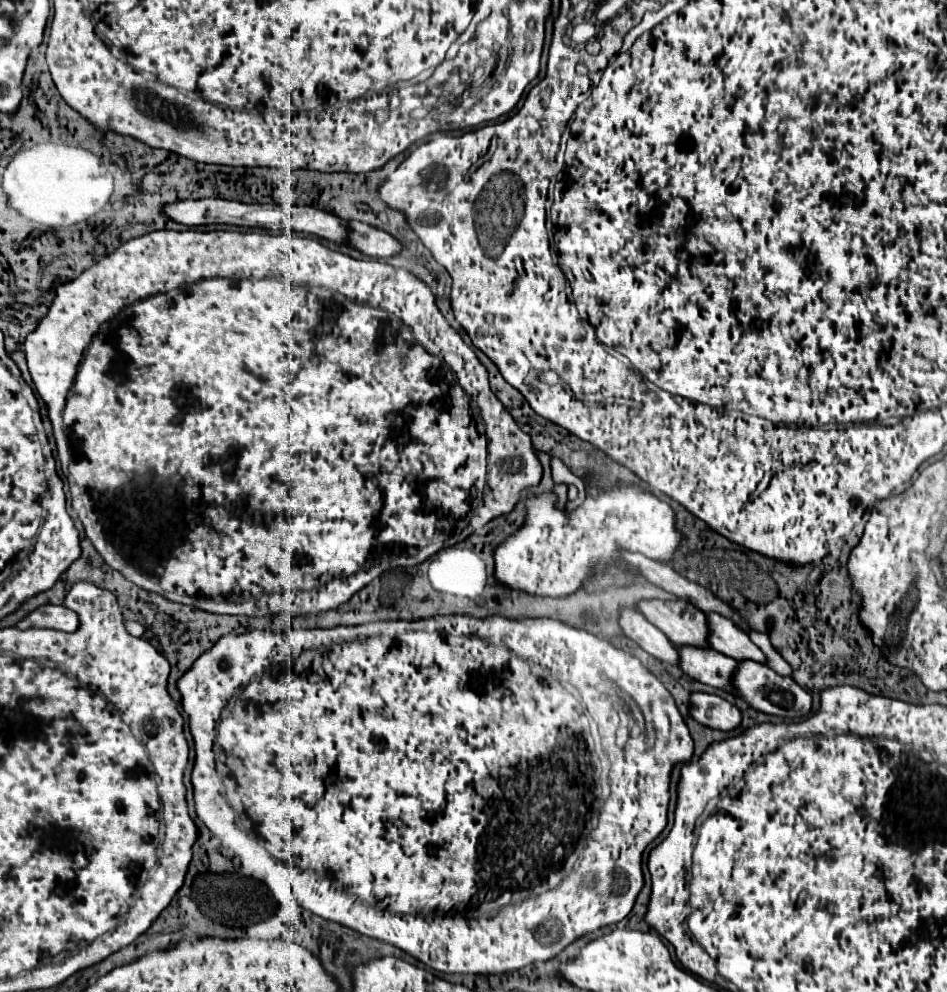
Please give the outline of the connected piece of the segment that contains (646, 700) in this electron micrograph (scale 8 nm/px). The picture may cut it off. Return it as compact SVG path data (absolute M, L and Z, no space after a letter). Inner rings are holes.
M436 615L436 617L430 617L430 627L428 627L428 621L374 621L374 623L368 623L368 625L354 625L354 627L348 627L348 625L338 625L338 627L332 627L332 629L298 629L294 631L290 629L288 633L288 645L286 645L286 633L274 633L274 631L260 631L260 629L254 629L254 631L248 631L248 633L242 633L242 635L236 635L236 633L228 633L224 637L220 637L212 649L204 651L196 661L194 661L194 667L190 667L180 679L178 679L178 691L182 695L182 707L184 711L188 713L188 721L190 721L190 733L194 737L194 747L196 747L196 761L194 761L194 769L192 769L192 785L194 785L194 803L196 803L196 813L198 817L206 823L206 827L220 839L220 789L224 789L224 797L226 801L230 803L230 807L234 807L234 811L244 817L250 827L256 831L256 839L262 843L262 847L276 859L284 861L286 865L294 867L296 869L296 875L294 875L294 883L292 883L292 889L294 889L294 895L298 897L298 903L302 909L306 911L312 911L314 915L320 915L324 919L330 919L330 921L336 921L336 923L342 923L358 933L364 933L368 935L370 931L386 931L386 939L382 939L384 943L390 943L402 951L406 951L408 955L412 955L414 959L422 961L424 965L428 965L430 969L434 971L440 971L440 973L480 973L480 975L490 975L490 973L508 973L508 971L518 971L526 965L532 965L532 963L538 963L538 961L548 961L552 957L556 957L558 953L562 953L570 943L574 943L578 937L586 935L586 933L592 933L604 925L612 925L612 923L618 923L622 921L634 907L634 901L644 885L644 873L642 873L642 853L644 849L648 847L648 843L652 843L660 833L662 829L666 827L666 811L668 811L668 801L670 801L670 771L672 771L672 765L678 763L678 761L688 761L692 757L692 751L694 751L694 745L692 745L692 737L688 733L688 727L682 719L682 715L678 713L676 709L676 703L674 703L674 697L668 693L668 689L656 679L656 675L652 675L634 655L630 655L628 651L622 651L620 647L612 645L610 641L606 641L604 637L598 637L586 629L580 629L580 627L572 627L568 623L562 623L558 619L548 619L548 617L536 617L536 619L510 619L510 617L502 617L502 615L490 615L490 617L484 617L484 619L478 619L478 617L472 617L472 615ZM378 625L392 625L390 633L384 633L384 631L378 631ZM338 631L356 631L358 633L366 633L366 637L350 637L350 639L342 639L338 635ZM606 681L610 681L612 685L616 685L620 691L628 693L636 705L640 707L644 719L646 719L646 727L648 727L648 735L646 737L640 737L638 741L628 741L624 747L616 743L616 729L618 729L618 713L614 709L606 709L606 701L602 701L602 693L608 691L606 689ZM234 695L234 705L230 709L230 713L226 711L220 719L218 719L218 713L222 711L222 707L226 705L226 701ZM288 727L294 727L294 735L290 735ZM288 737L296 737L296 743L286 743ZM212 745L214 745L214 751L216 751L216 767L224 767L226 775L224 777L218 777L216 771L214 771L214 751L212 751ZM590 789L590 811L588 811L588 803L586 803L586 793ZM586 859L586 867L578 867L580 861Z

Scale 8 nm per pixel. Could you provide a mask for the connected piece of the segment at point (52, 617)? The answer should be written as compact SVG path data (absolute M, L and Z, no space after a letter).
M42 605L30 611L14 627L20 631L30 629L30 627L44 627L44 629L58 629L58 631L70 633L78 627L78 615L64 605Z

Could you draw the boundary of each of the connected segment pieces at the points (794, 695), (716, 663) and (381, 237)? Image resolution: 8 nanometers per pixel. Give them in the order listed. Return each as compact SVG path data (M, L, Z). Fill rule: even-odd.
M750 659L738 661L736 671L732 675L732 687L734 687L734 695L738 695L738 699L742 699L750 707L770 713L770 715L794 719L794 717L808 715L810 707L812 707L812 697L806 691L802 691L802 687L798 687L792 677L782 677L776 671L772 671L768 665L750 661Z
M676 645L678 665L692 679L730 691L730 671L734 671L734 659L710 649L710 647L686 647Z
M348 221L348 223L350 223L350 227L354 227L354 239L348 243L350 247L354 247L374 259L390 259L390 257L400 255L402 243L396 237L392 237L390 233L386 233L378 227L360 223L360 221Z

